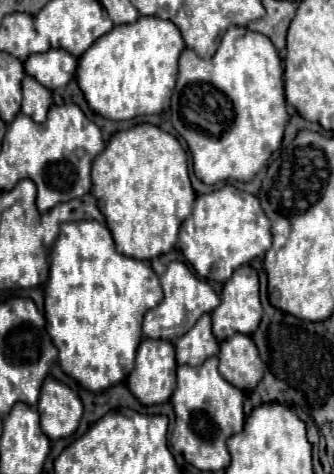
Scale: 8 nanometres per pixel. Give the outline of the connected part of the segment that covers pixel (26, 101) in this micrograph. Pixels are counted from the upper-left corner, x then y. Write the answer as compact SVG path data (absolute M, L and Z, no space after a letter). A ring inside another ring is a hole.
M24 76L22 80L22 112L26 116L30 116L34 122L44 122L46 120L46 112L52 104L52 92L48 88L44 88L40 82L36 82L30 76Z

